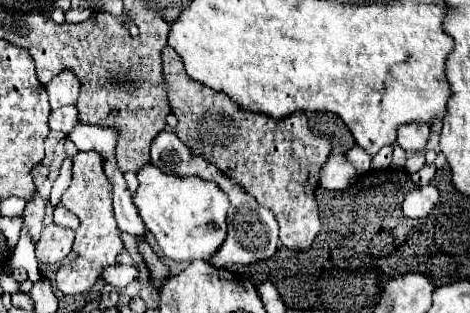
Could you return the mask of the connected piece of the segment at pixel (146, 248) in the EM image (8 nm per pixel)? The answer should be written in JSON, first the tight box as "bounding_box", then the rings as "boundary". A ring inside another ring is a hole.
{"bounding_box":[139,238,169,288],"boundary":[[[141,238],[139,240],[139,252],[143,254],[143,258],[145,258],[145,262],[147,262],[147,266],[149,266],[149,270],[151,270],[151,276],[153,276],[153,282],[155,282],[155,286],[159,286],[161,288],[161,284],[163,284],[163,280],[167,278],[167,274],[169,274],[169,268],[153,254],[153,250],[151,250],[151,246]]]}

